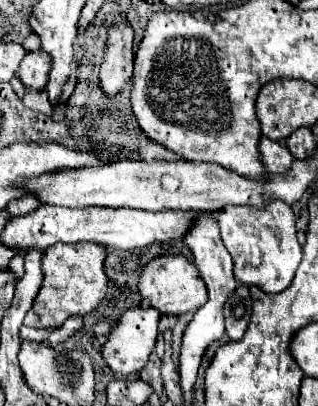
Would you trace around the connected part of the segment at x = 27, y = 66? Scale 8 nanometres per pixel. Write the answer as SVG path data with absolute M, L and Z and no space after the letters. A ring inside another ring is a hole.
M40 49L26 55L26 59L20 65L18 77L24 83L24 87L42 91L48 81L48 71L50 71L50 57Z

